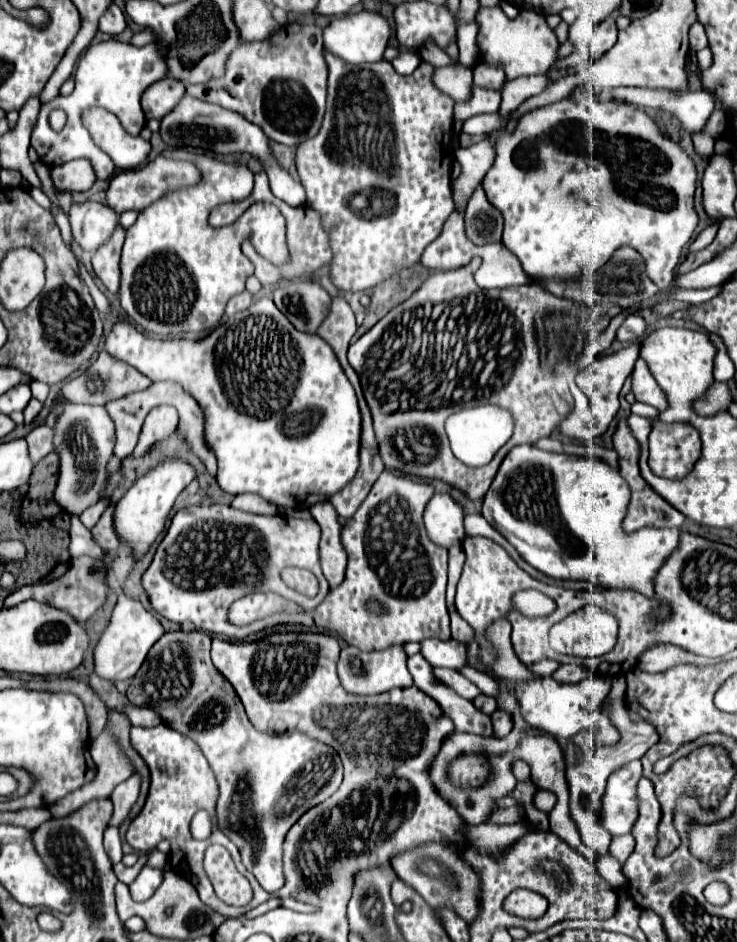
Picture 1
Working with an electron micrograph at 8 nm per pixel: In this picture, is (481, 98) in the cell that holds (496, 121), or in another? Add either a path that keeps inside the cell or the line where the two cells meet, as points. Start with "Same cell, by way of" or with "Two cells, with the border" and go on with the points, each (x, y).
Two cells, with the border (463, 123), (466, 120), (468, 120), (468, 118), (472, 118), (472, 116), (479, 116), (480, 114), (485, 113), (498, 113)

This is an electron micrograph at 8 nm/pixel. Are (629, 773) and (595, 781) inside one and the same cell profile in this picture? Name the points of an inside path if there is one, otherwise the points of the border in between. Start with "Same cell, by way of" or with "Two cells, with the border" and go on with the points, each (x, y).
Two cells, with the border (613, 837), (598, 822), (601, 797), (604, 795), (607, 779), (616, 768), (621, 768), (632, 760), (641, 761)

